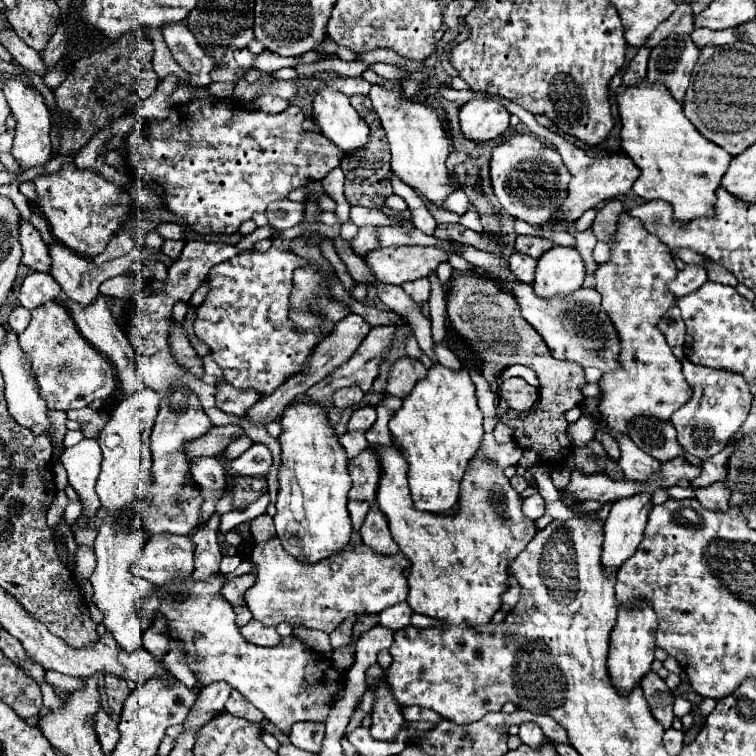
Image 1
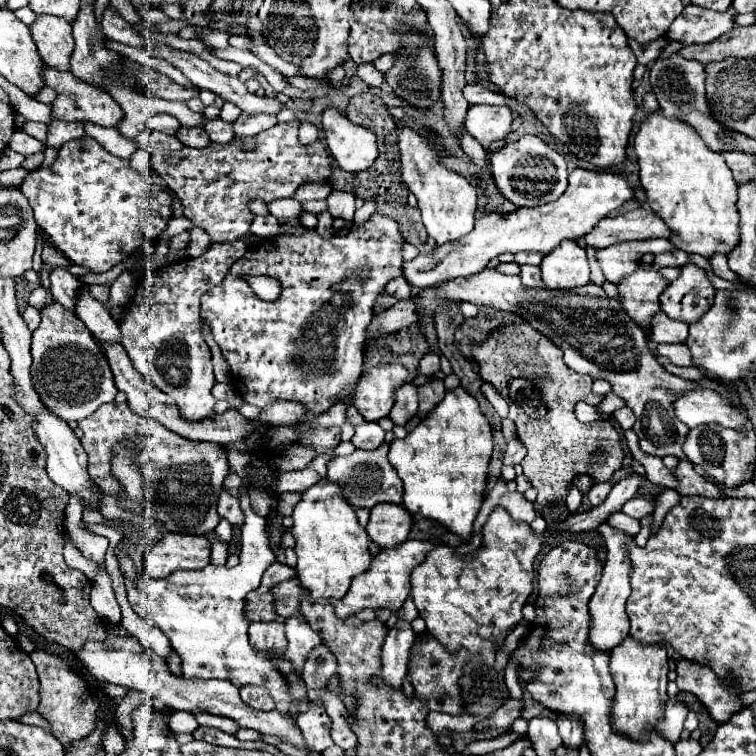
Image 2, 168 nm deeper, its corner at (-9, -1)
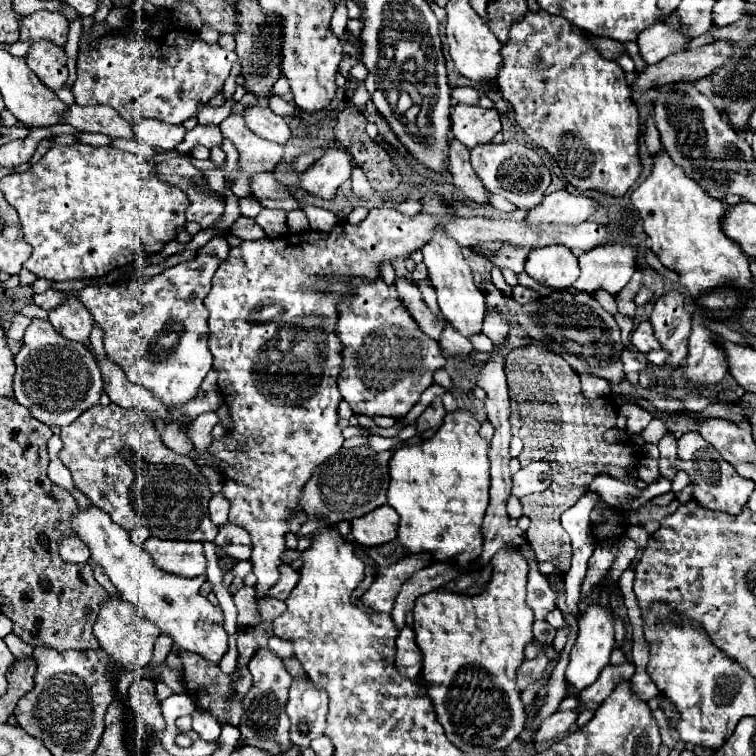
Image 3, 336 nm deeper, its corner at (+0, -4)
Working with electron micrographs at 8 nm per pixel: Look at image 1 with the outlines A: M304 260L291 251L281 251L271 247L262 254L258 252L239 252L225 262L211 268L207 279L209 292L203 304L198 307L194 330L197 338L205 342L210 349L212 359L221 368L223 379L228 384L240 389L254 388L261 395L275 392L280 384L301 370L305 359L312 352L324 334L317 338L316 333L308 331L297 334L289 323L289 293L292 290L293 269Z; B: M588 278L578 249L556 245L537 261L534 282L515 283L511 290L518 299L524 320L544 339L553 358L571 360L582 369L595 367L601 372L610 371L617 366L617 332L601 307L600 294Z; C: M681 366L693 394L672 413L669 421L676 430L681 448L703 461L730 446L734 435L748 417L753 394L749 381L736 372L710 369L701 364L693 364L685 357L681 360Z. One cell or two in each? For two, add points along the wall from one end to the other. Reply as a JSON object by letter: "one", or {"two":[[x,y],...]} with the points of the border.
{"A":"one","B":{"two":[[588,279],[568,295],[553,295],[551,297],[537,295],[533,291],[531,284]]},"C":"one"}

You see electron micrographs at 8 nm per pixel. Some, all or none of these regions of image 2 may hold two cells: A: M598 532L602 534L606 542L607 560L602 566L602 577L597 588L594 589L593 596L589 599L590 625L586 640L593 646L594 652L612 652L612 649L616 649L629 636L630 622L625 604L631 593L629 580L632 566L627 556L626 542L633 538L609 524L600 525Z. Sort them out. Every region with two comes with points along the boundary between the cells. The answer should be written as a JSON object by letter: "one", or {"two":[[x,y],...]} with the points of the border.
{"A":"one"}

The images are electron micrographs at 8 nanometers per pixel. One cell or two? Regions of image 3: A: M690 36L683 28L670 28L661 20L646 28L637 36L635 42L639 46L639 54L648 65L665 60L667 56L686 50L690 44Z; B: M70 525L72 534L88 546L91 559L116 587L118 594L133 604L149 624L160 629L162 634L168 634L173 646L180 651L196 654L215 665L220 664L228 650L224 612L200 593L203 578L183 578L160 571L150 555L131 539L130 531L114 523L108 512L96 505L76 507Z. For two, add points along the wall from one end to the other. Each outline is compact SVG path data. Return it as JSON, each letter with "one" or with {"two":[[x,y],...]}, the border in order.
{"A":"one","B":"one"}

